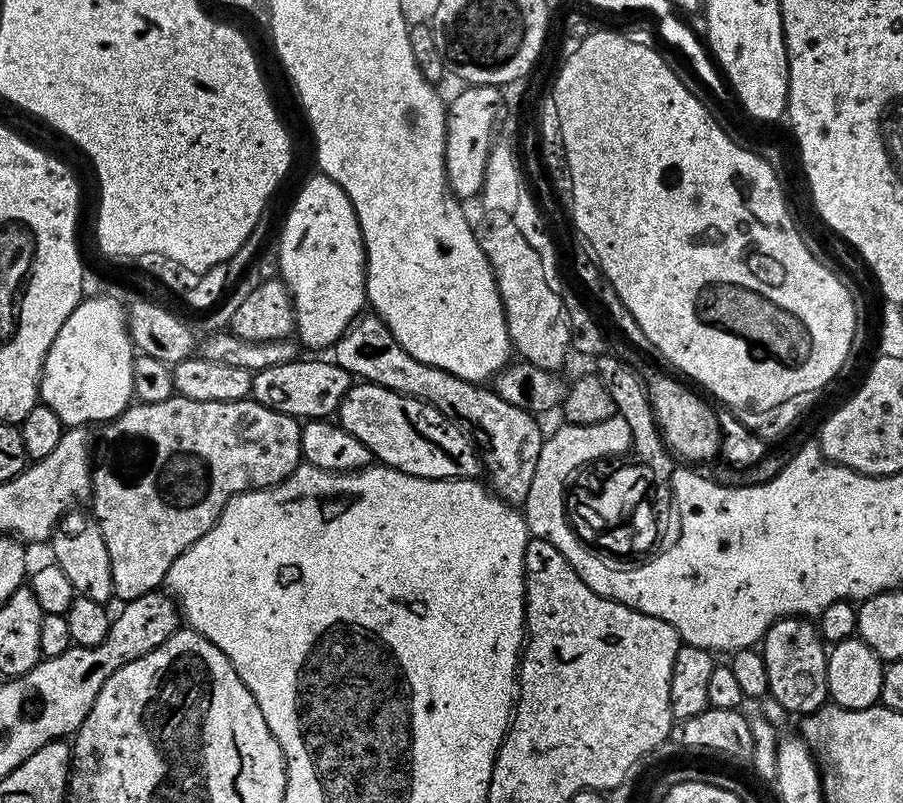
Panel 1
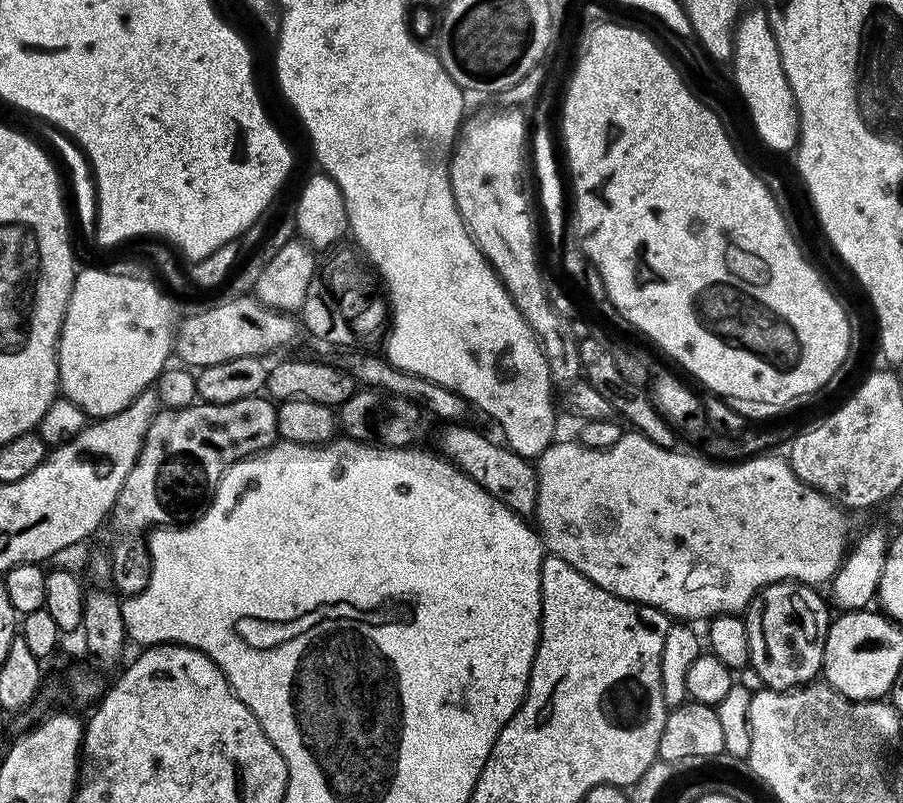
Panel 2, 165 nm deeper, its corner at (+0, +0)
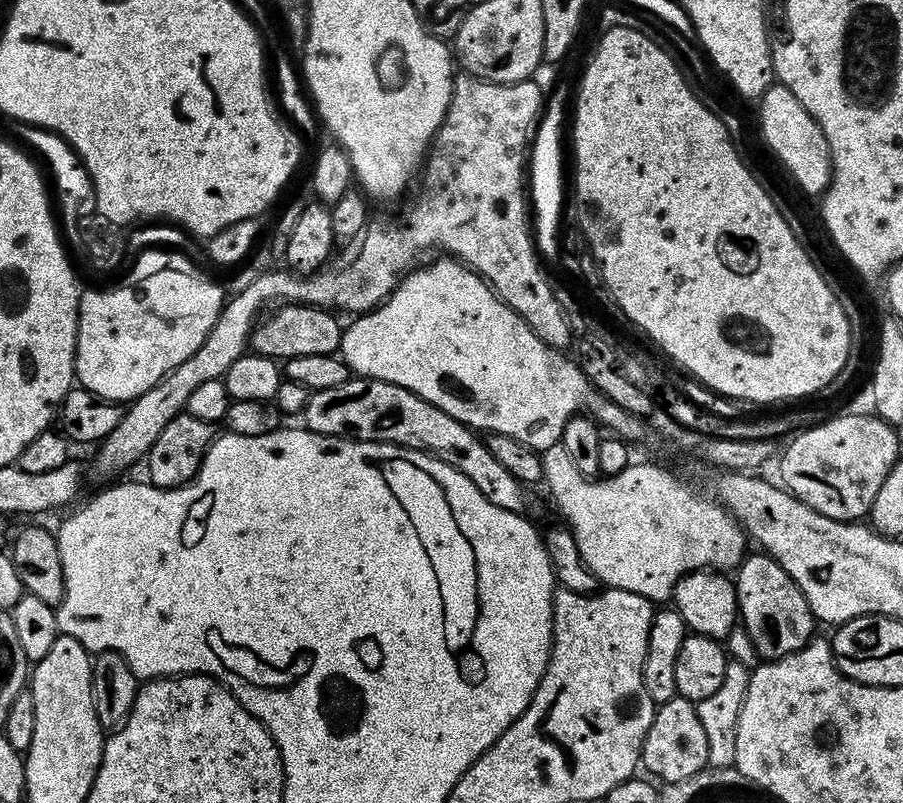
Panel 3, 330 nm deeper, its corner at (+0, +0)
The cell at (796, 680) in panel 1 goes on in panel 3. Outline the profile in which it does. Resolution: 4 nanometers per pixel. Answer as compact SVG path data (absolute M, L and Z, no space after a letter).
M745 555L738 565L734 583L742 628L744 624L757 654L760 655L759 659L767 662L786 654L794 654L806 647L808 641L813 639L815 632L812 631L818 628L818 621L790 574L786 574L786 570L782 570L780 563L771 556L759 555Z

